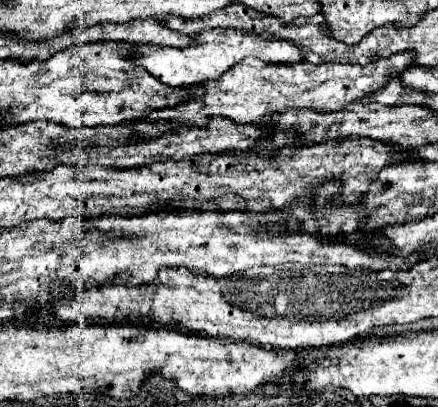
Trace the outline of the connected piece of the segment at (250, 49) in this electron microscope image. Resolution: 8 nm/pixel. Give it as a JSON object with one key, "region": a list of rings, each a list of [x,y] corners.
{"region":[[[203,29],[193,35],[189,47],[159,47],[159,45],[137,45],[131,59],[133,63],[145,67],[155,79],[169,87],[191,87],[205,85],[211,79],[221,77],[227,69],[239,63],[243,57],[257,55],[265,63],[297,63],[301,61],[297,47],[287,41],[265,41],[257,35],[241,35],[239,31],[221,31],[221,29]]]}

